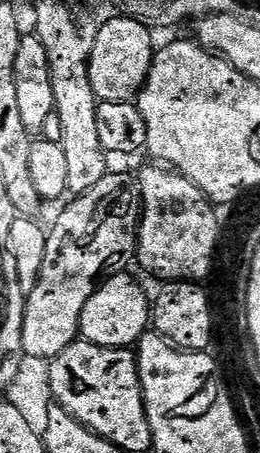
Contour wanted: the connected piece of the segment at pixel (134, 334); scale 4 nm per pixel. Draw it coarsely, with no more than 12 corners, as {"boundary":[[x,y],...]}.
{"boundary":[[121,272],[105,278],[80,313],[79,337],[132,348],[153,307]]}

